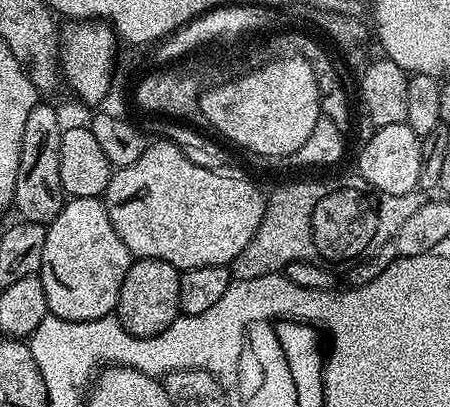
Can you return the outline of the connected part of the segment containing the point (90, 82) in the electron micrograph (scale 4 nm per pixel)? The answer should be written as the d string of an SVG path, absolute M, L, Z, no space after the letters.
M99 20L74 21L60 30L59 60L64 84L73 88L73 93L89 105L97 105L109 93L109 84L113 81L115 58L119 53L119 38L113 32L113 26Z

